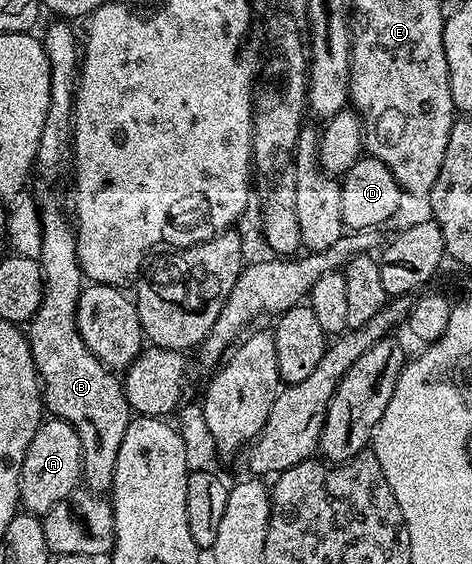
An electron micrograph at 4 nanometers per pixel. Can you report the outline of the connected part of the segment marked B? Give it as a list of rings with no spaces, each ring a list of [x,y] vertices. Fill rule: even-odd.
[[[55,19],[52,22],[41,33],[45,55],[49,59],[51,98],[33,173],[36,180],[33,199],[43,228],[41,251],[37,258],[39,266],[43,268],[43,299],[25,332],[33,363],[39,372],[46,412],[69,423],[73,431],[77,431],[83,460],[82,484],[92,493],[103,495],[113,483],[117,451],[121,451],[121,439],[125,439],[125,431],[131,426],[133,414],[122,380],[86,346],[78,330],[78,301],[85,288],[85,278],[75,250],[73,221],[68,210],[67,213],[63,210],[63,195],[55,186],[55,181],[62,177],[73,153],[73,110],[81,67],[81,41],[75,38],[66,20]]]

